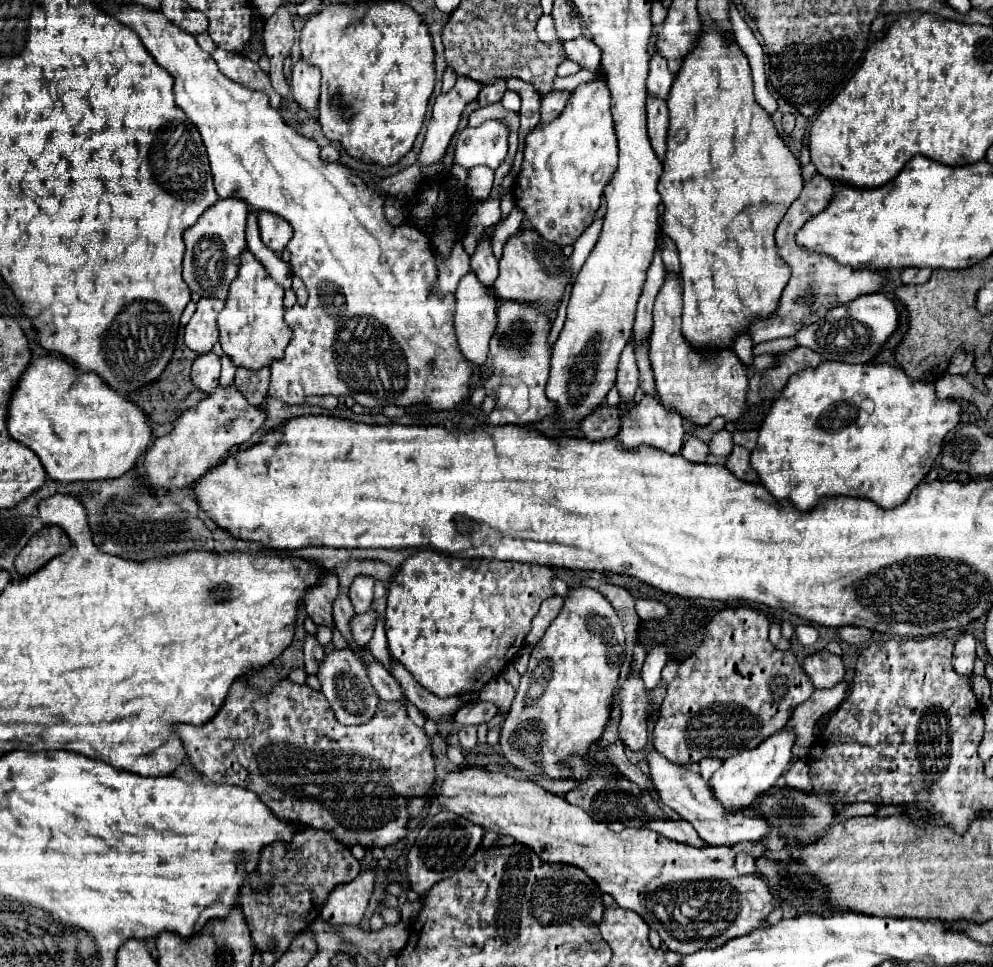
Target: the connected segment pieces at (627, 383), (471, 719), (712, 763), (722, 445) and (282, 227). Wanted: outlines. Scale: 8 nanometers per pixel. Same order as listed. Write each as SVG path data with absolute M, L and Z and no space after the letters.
M630 343L622 351L622 357L618 363L616 389L620 391L622 403L630 403L634 399L636 389L638 389L638 367L636 367L636 359L634 359L634 351L632 351Z
M472 703L472 705L462 707L456 713L456 723L458 725L480 725L480 723L488 723L496 713L498 713L498 707L494 703Z
M702 759L700 761L700 775L708 781L712 777L712 773L720 767L720 763L722 761L718 761L718 759Z
M726 429L714 433L712 443L710 443L708 447L710 447L710 453L712 453L712 455L716 455L716 457L728 457L728 453L730 453L732 447L734 447L732 435L730 435Z
M260 211L258 225L260 225L260 237L268 249L272 249L274 253L286 249L288 241L292 239L292 227L284 219L268 211Z

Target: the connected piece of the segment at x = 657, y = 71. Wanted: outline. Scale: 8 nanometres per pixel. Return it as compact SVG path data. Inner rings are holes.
M656 53L650 59L650 75L648 75L648 95L658 97L658 99L668 99L670 95L670 87L672 87L672 73L668 71L668 65L664 63L664 59Z

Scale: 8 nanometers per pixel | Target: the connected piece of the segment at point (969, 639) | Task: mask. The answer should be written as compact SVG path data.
M966 633L960 637L960 641L954 645L954 669L958 675L972 675L976 659L976 641L972 633Z

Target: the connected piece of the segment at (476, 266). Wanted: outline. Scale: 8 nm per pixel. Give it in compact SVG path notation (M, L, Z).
M484 237L478 243L476 253L472 255L472 273L478 277L478 281L486 289L490 289L490 291L494 289L494 281L498 277L498 261L490 249L490 237Z

